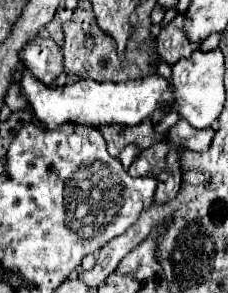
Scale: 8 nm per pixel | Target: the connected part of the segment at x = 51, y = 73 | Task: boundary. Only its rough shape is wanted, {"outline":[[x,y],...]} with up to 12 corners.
{"outline":[[33,38],[21,60],[33,76],[55,86],[63,54],[53,38]]}

